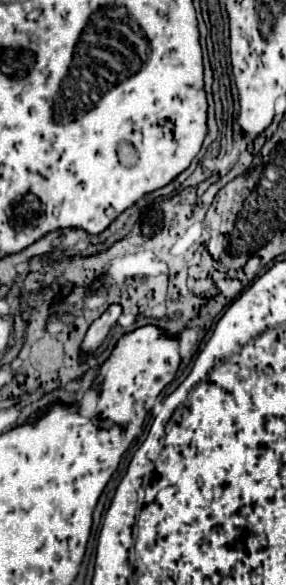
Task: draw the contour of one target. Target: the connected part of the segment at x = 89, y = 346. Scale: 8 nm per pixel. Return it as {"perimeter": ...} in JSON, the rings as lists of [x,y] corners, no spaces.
{"perimeter":[[[111,304],[111,306],[89,326],[87,336],[85,336],[83,344],[81,344],[83,356],[85,356],[87,352],[91,352],[91,350],[95,350],[95,348],[101,346],[101,342],[105,340],[109,328],[117,322],[119,316],[121,316],[121,306],[119,306],[119,304]]]}

